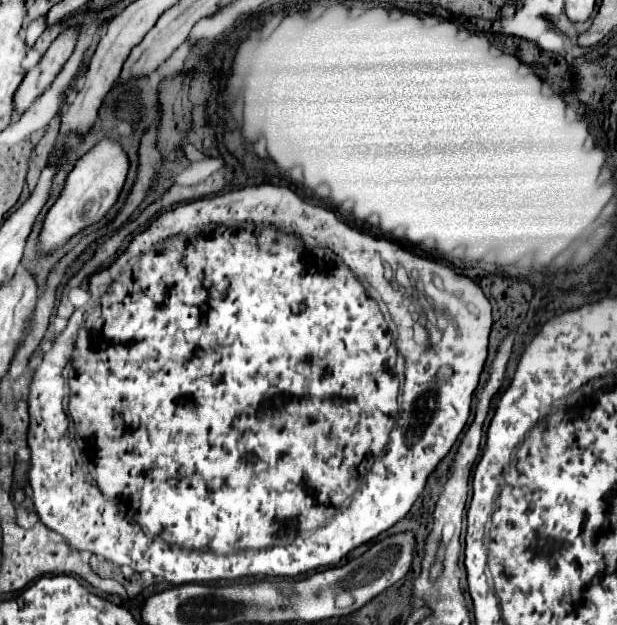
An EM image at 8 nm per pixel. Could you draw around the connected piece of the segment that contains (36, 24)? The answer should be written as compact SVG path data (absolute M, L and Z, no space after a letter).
M40 17L40 21L32 21L32 25L28 25L28 29L26 29L26 45L28 45L28 49L34 47L36 39L42 35L42 31L44 31L44 17Z

